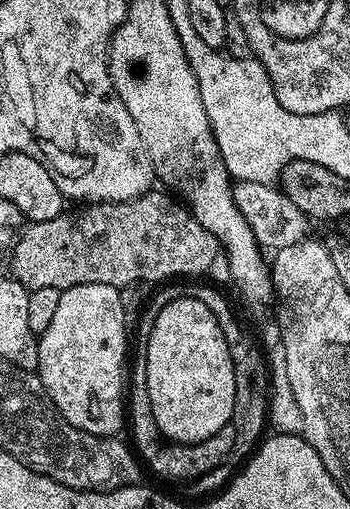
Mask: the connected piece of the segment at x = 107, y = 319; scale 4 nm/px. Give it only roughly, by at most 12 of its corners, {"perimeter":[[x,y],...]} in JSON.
{"perimeter":[[62,291],[38,379],[76,428],[124,426],[123,291]]}

